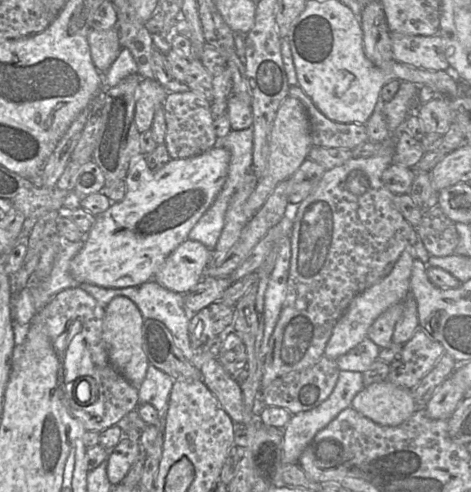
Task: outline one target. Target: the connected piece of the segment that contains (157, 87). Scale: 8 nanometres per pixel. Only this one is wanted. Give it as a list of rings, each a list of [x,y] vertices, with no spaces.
[[[141,79],[135,106],[135,124],[140,133],[152,127],[155,111],[163,107],[167,90],[155,79]]]

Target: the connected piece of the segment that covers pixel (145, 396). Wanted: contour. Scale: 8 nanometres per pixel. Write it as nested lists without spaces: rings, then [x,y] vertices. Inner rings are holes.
[[[149,363],[146,376],[138,387],[139,403],[149,403],[157,411],[168,406],[175,379]]]

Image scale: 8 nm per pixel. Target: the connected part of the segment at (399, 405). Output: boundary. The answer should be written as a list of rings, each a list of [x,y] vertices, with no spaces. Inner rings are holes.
[[[388,380],[373,383],[357,393],[351,407],[377,424],[399,426],[418,408],[412,390]]]

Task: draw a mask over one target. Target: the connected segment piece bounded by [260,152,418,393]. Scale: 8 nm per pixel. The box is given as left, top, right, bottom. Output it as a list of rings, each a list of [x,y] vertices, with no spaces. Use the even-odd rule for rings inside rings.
[[[392,152],[352,158],[326,170],[311,193],[296,207],[290,234],[291,261],[287,291],[264,356],[260,393],[276,378],[317,363],[324,355],[335,324],[351,301],[386,277],[406,247],[414,247],[418,240],[417,232],[396,209],[393,203],[395,194],[385,187],[381,179],[383,171],[392,163]]]

